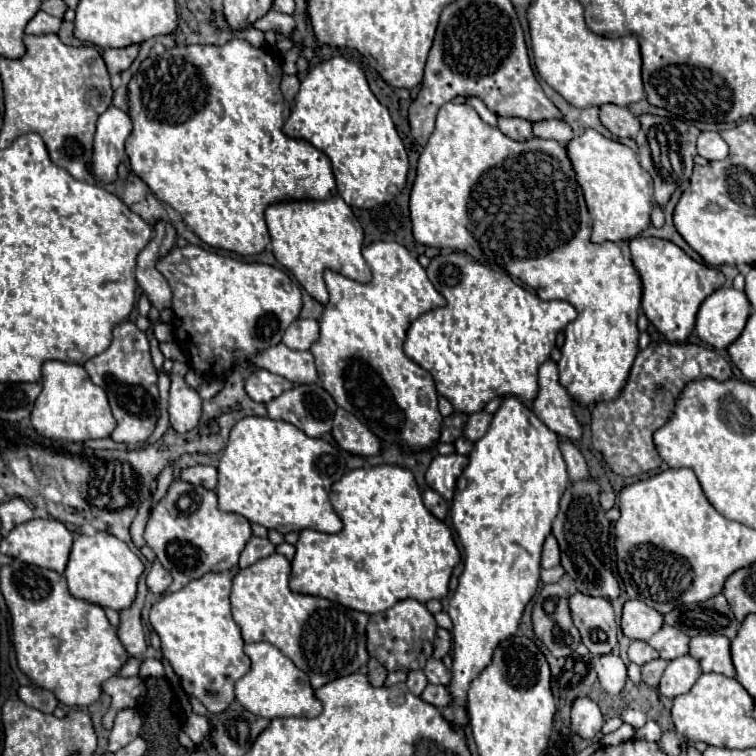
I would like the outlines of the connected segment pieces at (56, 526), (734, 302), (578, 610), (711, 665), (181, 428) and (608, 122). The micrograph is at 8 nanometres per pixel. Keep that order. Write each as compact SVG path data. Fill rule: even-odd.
M31 519L27 523L13 527L9 531L9 535L3 537L1 553L15 557L15 559L21 559L25 563L33 563L37 567L45 567L45 569L53 569L57 573L63 573L67 559L69 559L71 545L73 545L73 535L61 521L57 521L57 519Z
M719 287L701 303L695 331L703 343L725 349L741 335L749 313L751 303L745 293L733 287Z
M575 593L569 597L569 611L575 627L581 633L581 641L595 655L605 655L617 645L617 621L613 607L603 597L589 597Z
M697 635L689 641L689 655L699 661L701 671L715 671L725 677L735 677L731 663L729 639L721 635Z
M177 363L169 373L169 423L177 433L191 431L199 423L202 414L202 399L193 387L185 383L185 373L187 367L181 363Z
M603 105L601 107L601 123L615 135L615 137L631 137L639 133L639 117L629 111L629 107L619 107L619 105Z

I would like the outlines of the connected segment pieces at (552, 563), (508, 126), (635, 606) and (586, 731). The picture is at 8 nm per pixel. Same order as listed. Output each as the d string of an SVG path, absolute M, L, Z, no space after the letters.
M549 535L545 539L545 545L543 545L543 557L541 557L541 567L543 569L549 569L549 567L557 567L559 565L559 545L557 545L557 539L553 535Z
M499 117L499 129L513 141L527 141L533 137L531 123L517 117Z
M625 601L621 629L629 639L649 641L663 627L663 617L643 601Z
M587 697L577 699L571 709L571 731L583 739L593 739L601 731L601 727L603 717L597 703Z

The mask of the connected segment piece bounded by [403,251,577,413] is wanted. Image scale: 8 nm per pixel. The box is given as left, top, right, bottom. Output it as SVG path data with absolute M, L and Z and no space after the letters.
M447 253L431 259L427 267L427 277L433 287L447 299L445 307L431 309L419 315L407 329L403 343L405 353L433 375L437 393L443 395L455 411L477 413L493 397L517 395L519 399L535 399L537 395L537 369L549 359L555 347L557 333L565 329L577 311L567 301L543 301L525 287L513 283L513 279L503 271L493 271L467 253Z

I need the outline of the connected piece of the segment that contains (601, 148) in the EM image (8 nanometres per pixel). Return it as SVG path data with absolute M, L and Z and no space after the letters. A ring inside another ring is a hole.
M587 129L583 135L573 137L567 145L577 183L585 195L589 215L593 219L593 243L603 241L629 241L637 237L649 225L653 207L653 179L641 169L637 155L627 145L603 137L595 129Z

